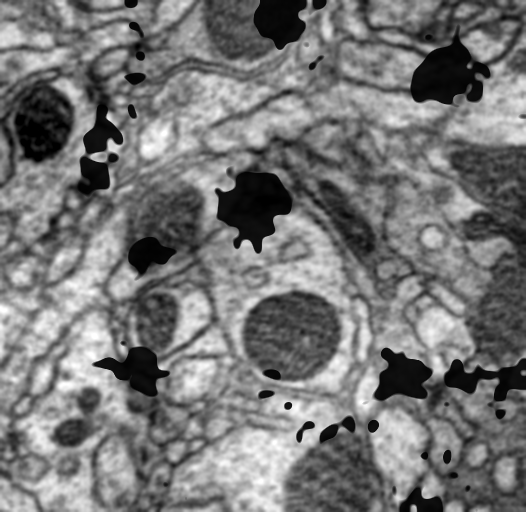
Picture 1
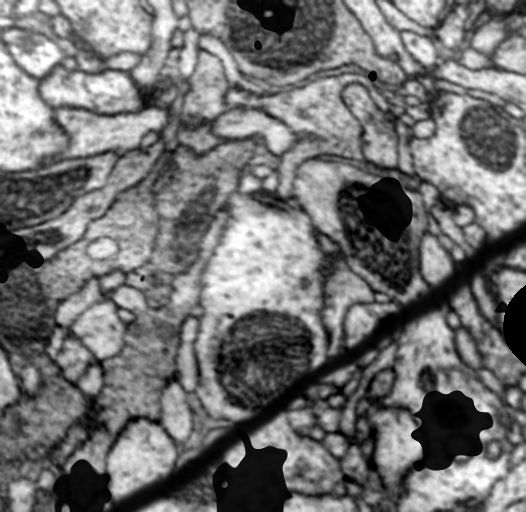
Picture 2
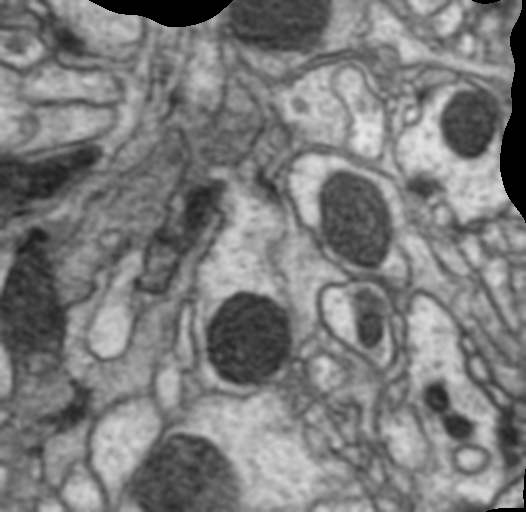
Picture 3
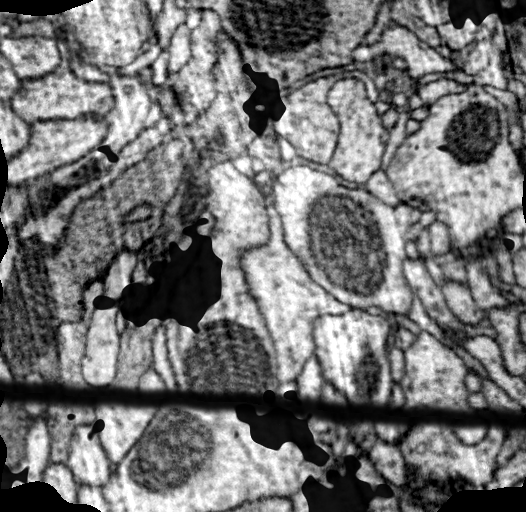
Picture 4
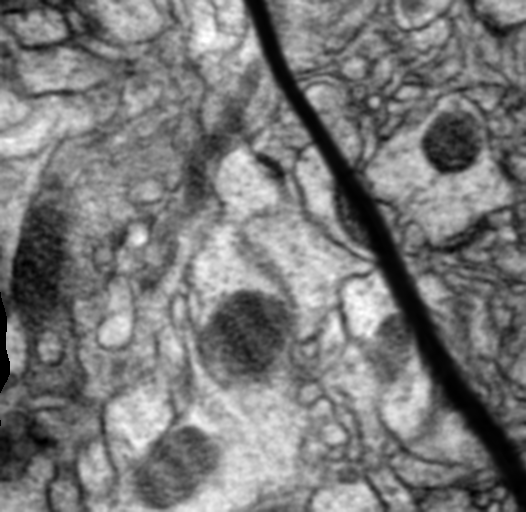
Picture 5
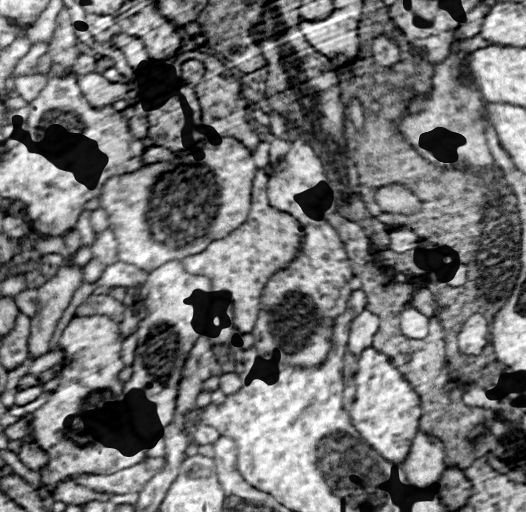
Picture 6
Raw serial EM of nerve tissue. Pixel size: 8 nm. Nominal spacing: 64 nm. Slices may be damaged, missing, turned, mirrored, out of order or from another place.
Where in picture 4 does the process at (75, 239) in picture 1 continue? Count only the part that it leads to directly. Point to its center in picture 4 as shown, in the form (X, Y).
(460, 300)

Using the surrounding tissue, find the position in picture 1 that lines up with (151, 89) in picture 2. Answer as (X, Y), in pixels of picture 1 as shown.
(366, 63)

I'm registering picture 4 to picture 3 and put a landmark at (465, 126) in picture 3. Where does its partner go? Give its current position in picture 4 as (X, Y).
(472, 133)

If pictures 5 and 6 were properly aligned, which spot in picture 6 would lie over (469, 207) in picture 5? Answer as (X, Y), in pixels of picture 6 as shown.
(29, 192)

